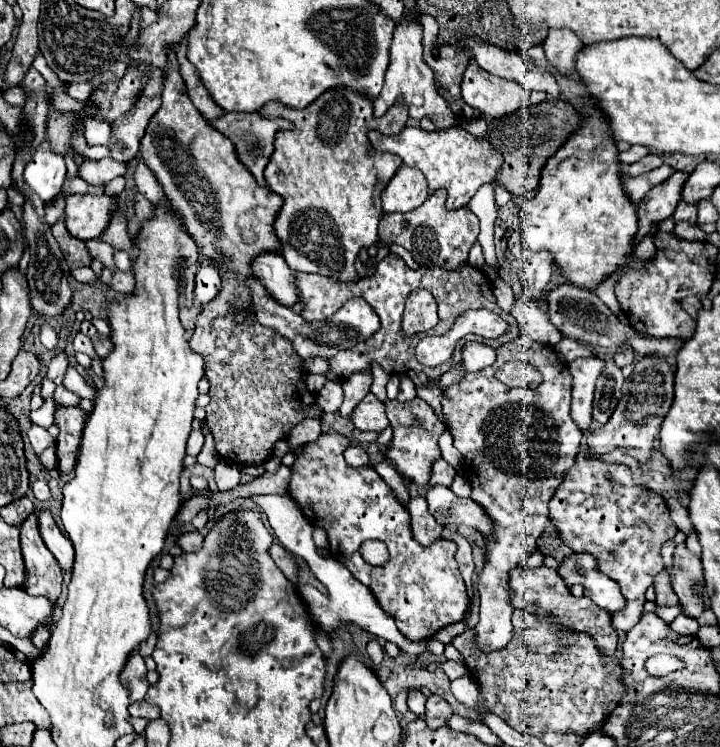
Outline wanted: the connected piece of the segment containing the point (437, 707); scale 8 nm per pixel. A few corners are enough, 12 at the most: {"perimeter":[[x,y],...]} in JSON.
{"perimeter":[[430,695],[424,721],[438,729],[452,715],[450,705]]}

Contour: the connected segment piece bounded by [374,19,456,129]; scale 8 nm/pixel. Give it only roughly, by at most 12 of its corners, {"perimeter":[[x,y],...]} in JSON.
{"perimeter":[[422,27],[394,31],[390,67],[374,117],[404,101],[414,119],[456,125],[422,61]]}

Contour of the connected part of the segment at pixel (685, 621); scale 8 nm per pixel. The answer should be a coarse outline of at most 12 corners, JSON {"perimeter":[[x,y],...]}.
{"perimeter":[[681,613],[670,627],[680,635],[695,636],[700,626],[696,619]]}

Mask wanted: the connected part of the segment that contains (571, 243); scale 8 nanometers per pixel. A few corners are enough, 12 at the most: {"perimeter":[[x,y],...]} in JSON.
{"perimeter":[[608,121],[584,123],[520,211],[522,243],[594,291],[638,217]]}

